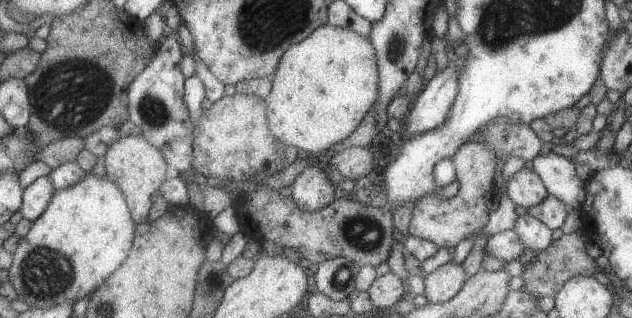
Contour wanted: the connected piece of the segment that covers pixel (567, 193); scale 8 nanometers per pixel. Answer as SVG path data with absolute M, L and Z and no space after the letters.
M553 150L543 155L538 154L532 160L531 169L537 173L547 193L569 208L581 212L586 183L577 177L575 165L570 159L559 156Z

